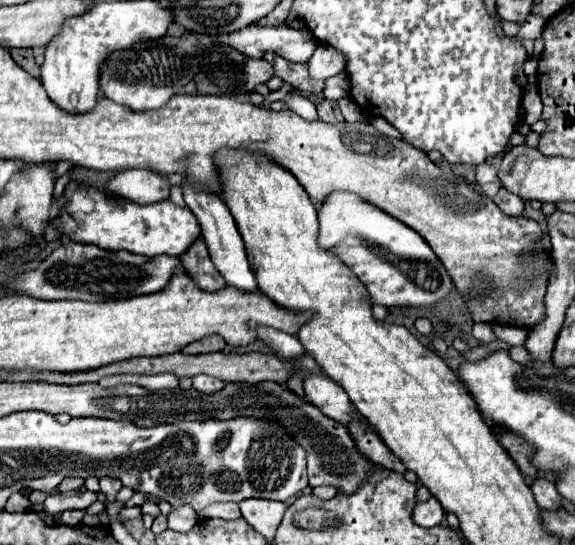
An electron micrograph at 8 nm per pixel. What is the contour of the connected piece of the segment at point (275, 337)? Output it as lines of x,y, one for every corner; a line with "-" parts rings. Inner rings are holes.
259,326
257,332
259,332
259,340
263,340
265,344
269,344
271,350
277,352
285,360
301,358
303,352
305,352
303,346
301,346
301,342
297,340
297,336
291,336
291,334
273,330
273,328
265,328
265,326

